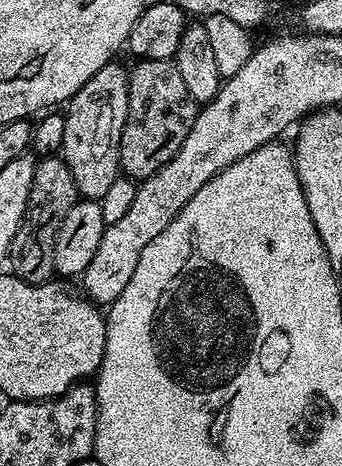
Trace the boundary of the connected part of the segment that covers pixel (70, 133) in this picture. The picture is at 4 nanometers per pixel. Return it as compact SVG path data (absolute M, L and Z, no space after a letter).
M114 61L103 65L103 69L73 95L64 112L63 145L59 155L71 169L78 196L87 199L100 201L111 181L119 178L121 130L129 114L129 72L119 64Z

